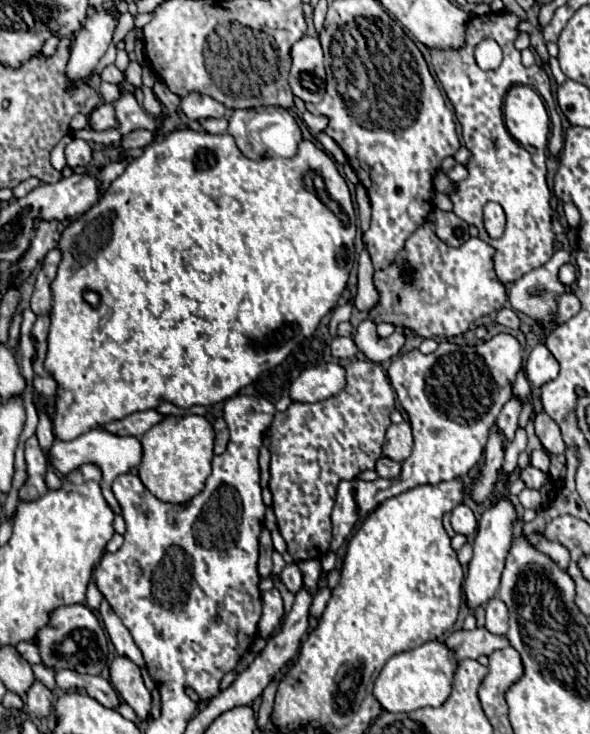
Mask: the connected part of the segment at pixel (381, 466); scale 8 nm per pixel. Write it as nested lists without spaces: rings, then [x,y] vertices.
[[[380,457],[376,461],[376,473],[378,473],[378,477],[396,477],[400,473],[400,463],[396,463],[388,457]]]

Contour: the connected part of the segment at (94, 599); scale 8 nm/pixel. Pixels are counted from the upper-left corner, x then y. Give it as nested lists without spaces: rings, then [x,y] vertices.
[[[90,581],[90,585],[88,585],[88,599],[86,599],[86,605],[90,607],[90,609],[98,609],[100,607],[100,601],[102,601],[102,593],[96,589],[96,585],[94,585],[94,581]]]

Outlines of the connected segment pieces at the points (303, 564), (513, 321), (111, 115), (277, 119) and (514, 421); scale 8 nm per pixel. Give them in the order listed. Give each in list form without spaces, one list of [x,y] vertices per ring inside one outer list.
[[[306,559],[306,561],[298,561],[296,563],[302,571],[302,577],[304,577],[304,587],[308,587],[308,591],[312,591],[312,595],[318,593],[320,587],[316,587],[316,583],[320,583],[320,561],[316,559]]]
[[[500,309],[498,315],[496,315],[496,323],[504,325],[504,327],[510,327],[510,329],[518,329],[518,325],[520,325],[518,315],[512,309]]]
[[[102,103],[98,105],[92,115],[90,115],[90,127],[94,131],[104,131],[104,129],[110,129],[118,123],[116,119],[116,109],[112,103]]]
[[[252,107],[252,109],[234,109],[230,113],[228,133],[236,139],[240,151],[250,159],[262,157],[292,157],[302,139],[300,127],[294,121],[292,113],[282,107]]]
[[[510,397],[510,401],[504,405],[504,409],[500,411],[498,415],[498,429],[506,435],[508,443],[514,439],[514,431],[518,429],[518,417],[520,417],[520,411],[522,411],[522,403],[518,401],[518,397]]]

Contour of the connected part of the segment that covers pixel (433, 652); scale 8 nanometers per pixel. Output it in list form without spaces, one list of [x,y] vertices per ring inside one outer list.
[[[430,641],[418,649],[394,655],[384,665],[374,683],[374,697],[382,705],[382,709],[390,713],[408,713],[422,707],[440,707],[450,695],[454,671],[456,661],[446,645],[440,641]]]

